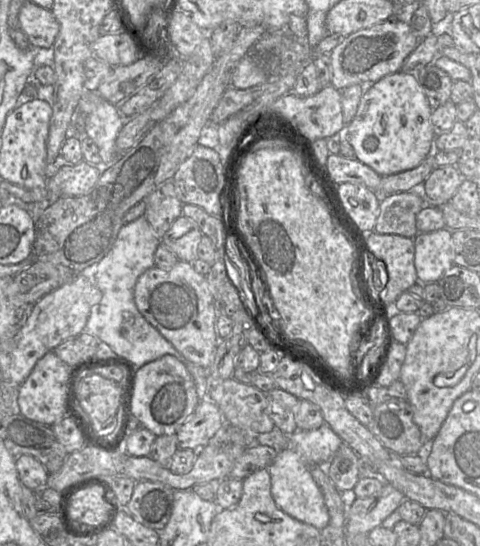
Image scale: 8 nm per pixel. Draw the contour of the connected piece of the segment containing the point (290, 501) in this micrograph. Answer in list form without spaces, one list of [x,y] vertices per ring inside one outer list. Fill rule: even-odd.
[[[326,423],[318,429],[297,430],[288,435],[288,446],[276,454],[268,467],[271,477],[271,494],[276,505],[283,512],[319,530],[327,526],[329,513],[323,494],[310,470],[312,466],[326,466],[342,443],[342,439]]]

